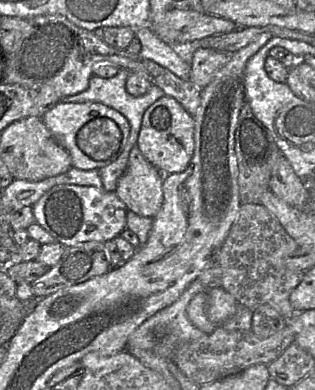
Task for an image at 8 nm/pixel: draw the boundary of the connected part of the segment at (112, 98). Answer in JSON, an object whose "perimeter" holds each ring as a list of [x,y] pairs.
{"perimeter":[[[122,68],[111,78],[92,75],[85,91],[63,97],[61,100],[64,103],[98,102],[124,115],[130,124],[130,136],[124,148],[125,151],[130,151],[137,146],[142,117],[146,109],[165,95],[155,84],[152,84],[150,89],[141,96],[130,95],[126,90],[126,81],[130,73],[130,70]]]}

